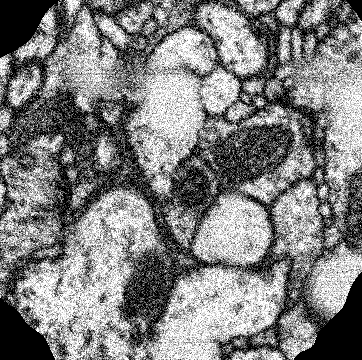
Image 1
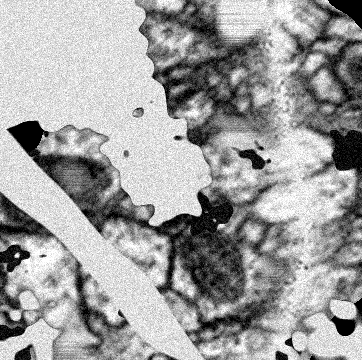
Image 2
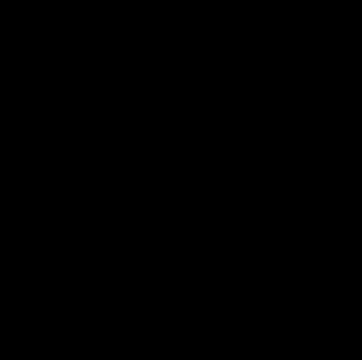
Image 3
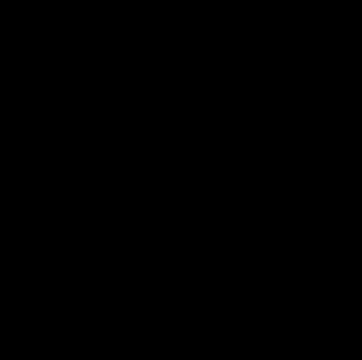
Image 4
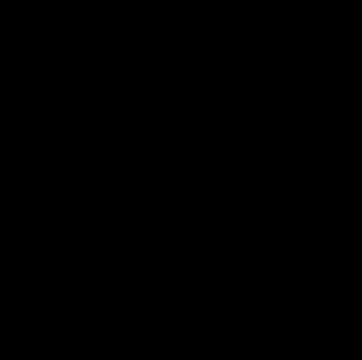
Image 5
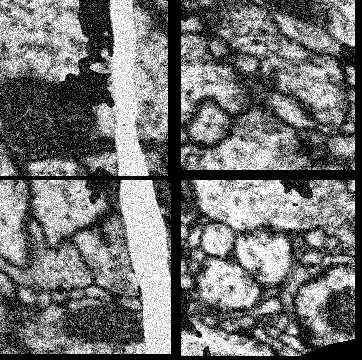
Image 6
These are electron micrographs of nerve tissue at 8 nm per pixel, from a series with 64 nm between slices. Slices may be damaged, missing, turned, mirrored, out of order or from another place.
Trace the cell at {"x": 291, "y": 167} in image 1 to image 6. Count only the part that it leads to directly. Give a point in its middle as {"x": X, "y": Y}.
{"x": 112, "y": 254}

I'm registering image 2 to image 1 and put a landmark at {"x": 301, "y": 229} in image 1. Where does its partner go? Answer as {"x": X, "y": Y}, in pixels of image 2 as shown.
{"x": 120, "y": 349}

